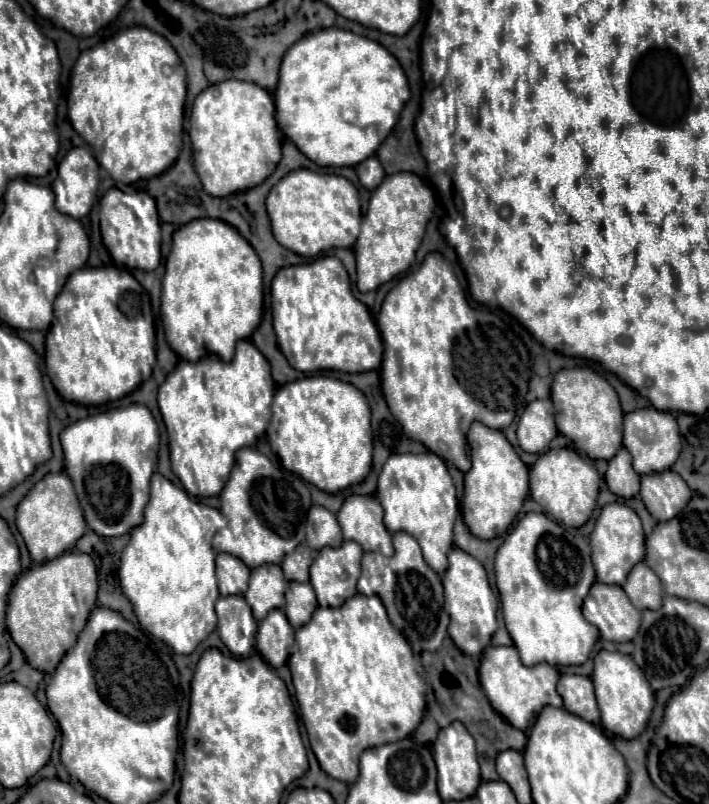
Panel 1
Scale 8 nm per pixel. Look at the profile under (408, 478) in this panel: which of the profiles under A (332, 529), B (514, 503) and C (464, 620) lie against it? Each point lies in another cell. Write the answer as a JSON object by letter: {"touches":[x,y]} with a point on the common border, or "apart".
{"A":"apart","B":{"touches":[459,507]},"C":{"touches":[447,561]}}

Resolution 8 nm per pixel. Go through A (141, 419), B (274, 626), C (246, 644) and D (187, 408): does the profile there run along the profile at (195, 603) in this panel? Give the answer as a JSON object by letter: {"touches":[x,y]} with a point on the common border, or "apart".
{"A":{"touches":[146,504]},"B":"apart","C":{"touches":[215,613]},"D":{"touches":[189,493]}}

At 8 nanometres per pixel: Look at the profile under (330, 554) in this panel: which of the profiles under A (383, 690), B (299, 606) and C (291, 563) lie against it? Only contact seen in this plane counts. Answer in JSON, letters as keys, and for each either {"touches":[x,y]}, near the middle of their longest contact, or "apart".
{"A":{"touches":[338,606]},"B":{"touches":[314,593]},"C":{"touches":[311,565]}}

